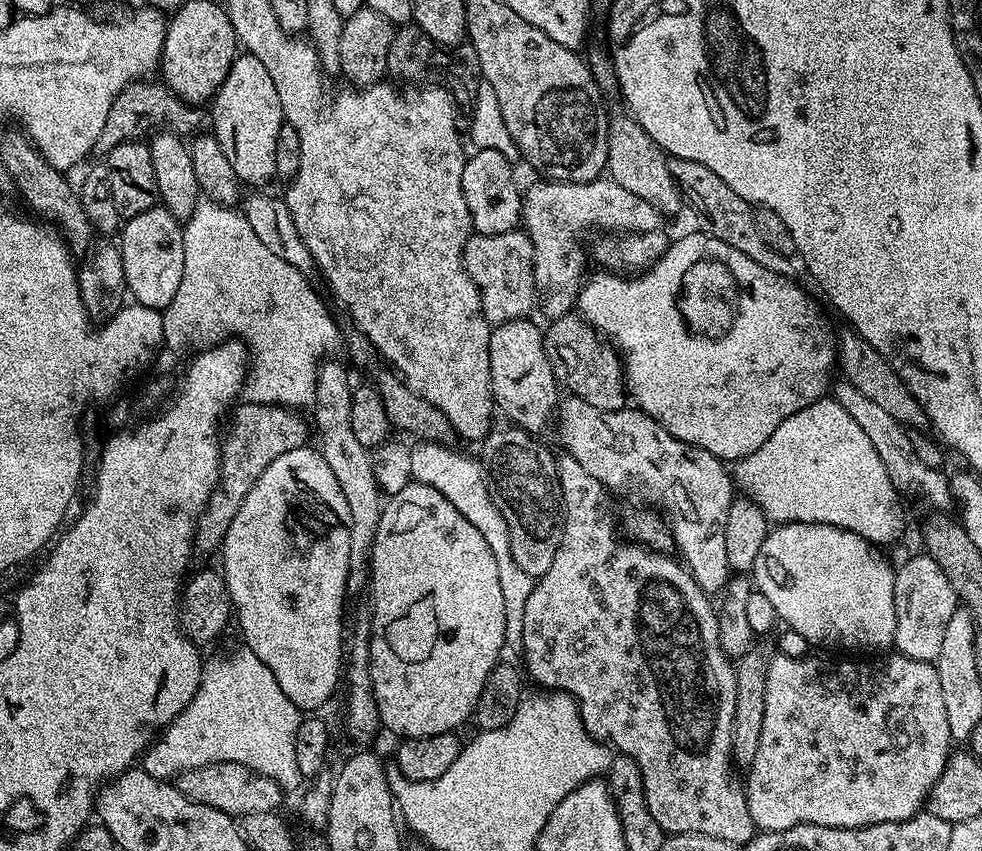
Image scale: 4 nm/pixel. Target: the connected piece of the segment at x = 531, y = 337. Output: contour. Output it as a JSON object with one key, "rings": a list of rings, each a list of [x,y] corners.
{"rings":[[[508,318],[505,324],[497,328],[495,325],[488,333],[488,353],[493,397],[508,407],[519,427],[536,434],[557,407],[558,381],[546,347],[545,333],[541,329],[539,332],[530,321],[528,318]]]}

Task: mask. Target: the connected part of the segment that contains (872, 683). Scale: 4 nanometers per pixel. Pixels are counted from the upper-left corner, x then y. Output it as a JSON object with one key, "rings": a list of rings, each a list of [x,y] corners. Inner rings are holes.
{"rings":[[[779,654],[773,656],[773,660],[767,661],[764,674],[765,706],[758,738],[758,750],[750,757],[750,762],[760,764],[760,772],[804,772],[804,768],[812,768],[816,760],[832,760],[832,752],[836,752],[836,792],[780,792],[780,788],[776,788],[776,792],[752,792],[752,796],[744,792],[753,825],[760,832],[782,832],[799,824],[813,824],[827,828],[865,828],[882,822],[910,820],[917,815],[927,801],[929,792],[939,781],[942,770],[948,765],[950,755],[948,746],[950,747],[953,743],[942,698],[942,682],[938,682],[935,663],[926,660],[911,660],[909,656],[899,654],[893,655],[893,660],[884,660],[881,664],[859,664],[856,660],[844,660],[841,664],[831,664],[828,660],[819,660],[814,654],[802,657],[786,657]]]}

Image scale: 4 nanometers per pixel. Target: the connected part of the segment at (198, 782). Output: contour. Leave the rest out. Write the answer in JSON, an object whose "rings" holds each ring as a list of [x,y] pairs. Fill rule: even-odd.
{"rings":[[[218,762],[186,770],[178,777],[180,793],[196,804],[220,810],[233,818],[243,818],[246,814],[262,814],[277,811],[281,806],[282,789],[274,778],[266,778],[238,762]]]}

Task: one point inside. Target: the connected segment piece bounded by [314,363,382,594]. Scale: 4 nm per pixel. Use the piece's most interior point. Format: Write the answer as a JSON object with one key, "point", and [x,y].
{"point":[351,460]}

